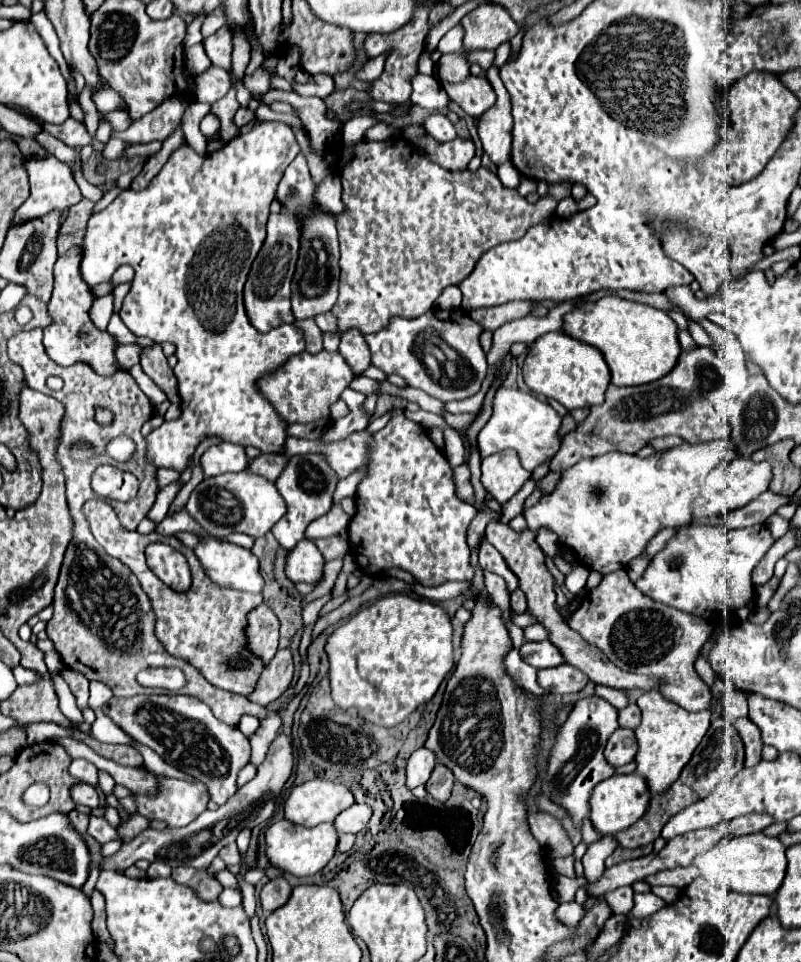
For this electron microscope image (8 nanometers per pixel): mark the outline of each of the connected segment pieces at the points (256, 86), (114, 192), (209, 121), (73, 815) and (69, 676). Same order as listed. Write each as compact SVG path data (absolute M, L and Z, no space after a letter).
M258 68L254 72L254 76L246 76L244 82L246 82L246 86L252 92L268 92L268 88L270 88L270 74L264 72L262 68Z
M115 187L110 191L107 191L105 195L98 202L95 203L93 213L99 212L100 210L106 208L123 190L127 189L129 189L129 187L126 189Z
M208 114L208 116L204 116L202 122L200 122L200 130L202 130L204 136L212 136L214 132L220 130L220 120L218 120L214 114Z
M72 810L70 814L68 814L68 818L70 818L70 822L72 822L72 826L76 826L76 832L80 832L82 836L86 834L86 828L88 828L88 814L80 814L80 812L76 812L76 810Z
M64 668L60 676L62 676L64 682L70 686L72 694L74 694L76 700L78 700L78 706L80 706L80 708L88 706L88 680L86 680L86 676L82 676L82 674L78 674L78 672L70 670L70 668Z

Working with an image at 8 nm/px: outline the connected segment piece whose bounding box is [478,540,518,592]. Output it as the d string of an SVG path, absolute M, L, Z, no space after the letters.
M482 540L480 548L478 548L478 562L482 568L490 570L490 572L496 572L498 576L502 576L508 584L508 590L512 592L514 588L518 588L518 578L514 576L514 572L506 566L502 554L488 542L488 540Z

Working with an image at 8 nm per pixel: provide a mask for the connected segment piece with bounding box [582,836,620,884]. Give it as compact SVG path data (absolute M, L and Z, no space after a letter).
M600 836L594 844L588 846L582 862L584 862L584 874L586 874L586 880L588 884L592 884L594 880L600 878L600 874L604 872L604 860L614 854L614 850L618 848L620 844L614 840L614 838L608 838L608 836Z

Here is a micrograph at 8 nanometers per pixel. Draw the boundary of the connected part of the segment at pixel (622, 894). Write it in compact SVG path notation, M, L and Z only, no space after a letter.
M622 886L620 890L612 890L612 892L604 894L604 896L598 898L598 900L606 902L606 904L614 910L614 914L628 914L630 908L634 906L632 896L634 896L632 886Z

